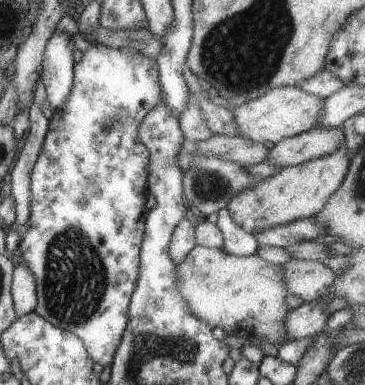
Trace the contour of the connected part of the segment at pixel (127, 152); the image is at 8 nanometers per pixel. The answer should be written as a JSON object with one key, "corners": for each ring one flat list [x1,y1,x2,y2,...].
{"corners":[[93,43,83,54,81,61,74,65,74,80,71,93,67,101,48,117,48,130,38,159,33,167,30,179,32,195,31,213,28,219,28,230,18,243,21,251,20,263,23,264,36,279,36,294,38,297,34,312,55,327,63,328,66,332,76,335,85,344,89,357,104,367,109,365,118,350,123,332,128,324,128,305,139,273,140,245,143,241,145,220,148,209,145,206,148,198,148,165,149,150,141,143,137,130,143,118,155,105,163,100,160,86,159,72,156,61,146,55,129,51,129,49,112,48,103,44]]}

